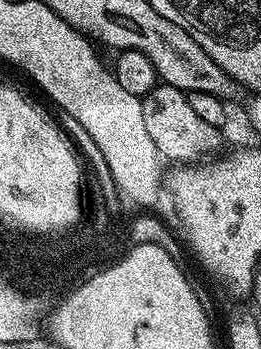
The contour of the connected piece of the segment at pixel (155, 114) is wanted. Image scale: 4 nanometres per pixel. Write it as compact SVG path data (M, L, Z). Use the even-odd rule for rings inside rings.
M159 82L147 96L141 97L140 119L144 135L152 138L155 153L163 161L174 160L170 162L175 162L180 166L197 164L213 157L219 151L217 148L222 144L223 133L219 129L208 126L208 122L203 122L192 111L189 95L171 84Z

